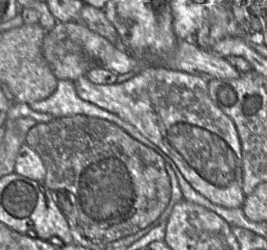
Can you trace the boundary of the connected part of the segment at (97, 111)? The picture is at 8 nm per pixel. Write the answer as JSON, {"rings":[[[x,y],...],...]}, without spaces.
{"rings":[[[58,80],[55,92],[48,98],[28,104],[39,113],[51,114],[55,118],[72,115],[85,115],[110,121],[122,128],[132,138],[160,154],[160,148],[145,138],[134,126],[125,122],[117,115],[82,100],[76,93],[74,82]]]}

